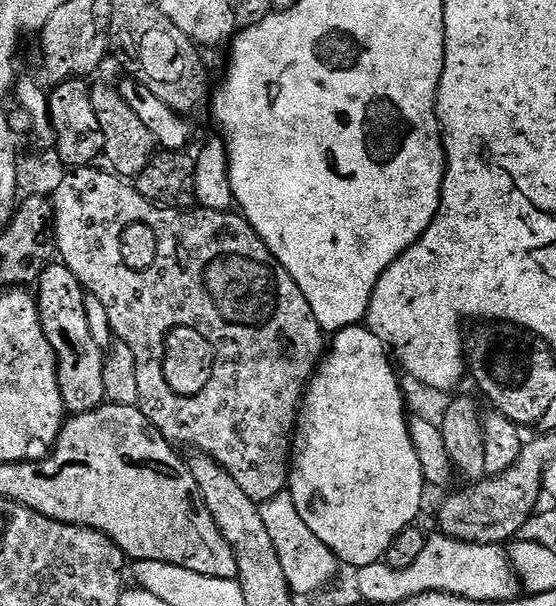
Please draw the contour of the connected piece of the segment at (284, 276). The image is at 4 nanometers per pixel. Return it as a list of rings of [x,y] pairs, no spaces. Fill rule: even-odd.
[[[97,166],[80,167],[71,170],[60,181],[55,189],[52,202],[54,205],[54,242],[60,262],[78,278],[83,291],[91,300],[94,299],[102,306],[110,327],[115,331],[116,339],[124,342],[132,349],[135,355],[136,386],[140,389],[138,398],[138,410],[144,413],[144,417],[158,431],[159,435],[168,440],[172,445],[182,447],[194,447],[195,452],[212,457],[221,467],[252,497],[257,504],[268,502],[277,494],[285,492],[290,477],[290,460],[292,458],[292,444],[294,441],[294,428],[298,421],[304,392],[310,378],[318,370],[318,364],[324,358],[324,332],[312,313],[312,305],[300,293],[300,285],[292,281],[292,277],[276,261],[276,257],[266,246],[264,241],[254,230],[252,225],[241,214],[229,211],[208,211],[205,209],[187,209],[176,211],[169,207],[155,207],[144,197],[140,197],[137,186],[131,185],[127,180],[111,173],[109,170],[97,171]],[[178,331],[192,331],[196,333],[208,347],[210,347],[210,373],[206,383],[194,391],[194,393],[180,393],[174,387],[168,389],[162,377],[164,361],[171,358],[171,351],[166,348],[166,341],[172,339]]]

